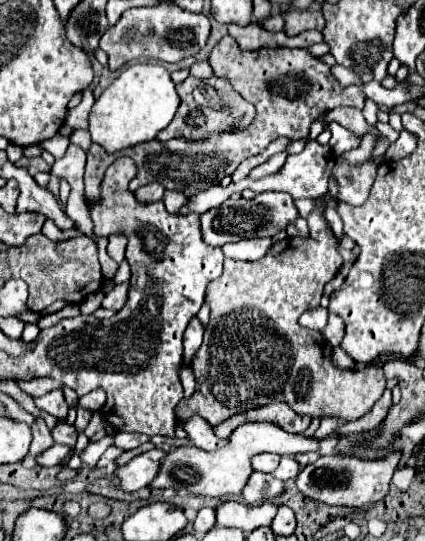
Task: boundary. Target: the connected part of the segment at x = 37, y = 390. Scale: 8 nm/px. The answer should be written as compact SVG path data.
M34 379L34 381L16 381L18 387L34 397L46 395L50 389L60 389L62 385L58 385L58 381L50 381L50 379Z

